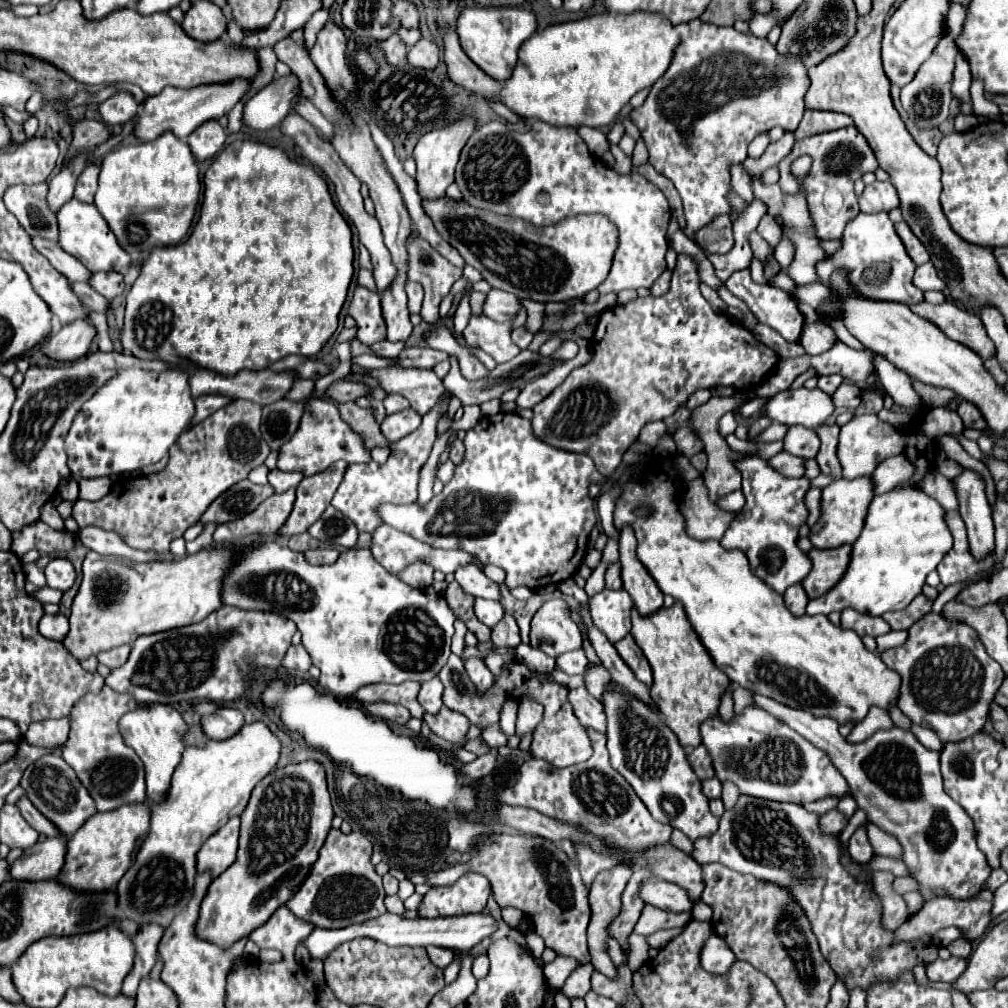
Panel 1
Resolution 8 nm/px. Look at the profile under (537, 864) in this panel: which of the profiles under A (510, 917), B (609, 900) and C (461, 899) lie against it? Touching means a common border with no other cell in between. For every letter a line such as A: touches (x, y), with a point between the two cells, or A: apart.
A: touches (518, 910)
B: touches (588, 925)
C: touches (463, 876)

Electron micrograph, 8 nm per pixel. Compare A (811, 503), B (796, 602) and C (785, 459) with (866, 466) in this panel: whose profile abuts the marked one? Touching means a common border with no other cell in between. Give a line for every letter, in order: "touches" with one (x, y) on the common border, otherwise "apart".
A: apart
B: apart
C: apart

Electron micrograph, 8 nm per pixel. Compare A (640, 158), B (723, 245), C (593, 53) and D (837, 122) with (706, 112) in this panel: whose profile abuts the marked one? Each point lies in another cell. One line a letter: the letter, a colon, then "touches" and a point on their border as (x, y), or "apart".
A: touches (646, 149)
B: touches (709, 222)
C: touches (673, 54)
D: touches (800, 121)

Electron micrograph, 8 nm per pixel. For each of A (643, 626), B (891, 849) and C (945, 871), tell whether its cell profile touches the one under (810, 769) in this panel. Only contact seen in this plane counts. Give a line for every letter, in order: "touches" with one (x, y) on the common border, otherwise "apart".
A: touches (702, 723)
B: apart
C: touches (807, 741)

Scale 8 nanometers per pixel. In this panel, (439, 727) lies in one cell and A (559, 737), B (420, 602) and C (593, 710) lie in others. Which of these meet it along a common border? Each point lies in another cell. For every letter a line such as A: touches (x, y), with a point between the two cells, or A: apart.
A: touches (458, 712)
B: apart
C: apart

